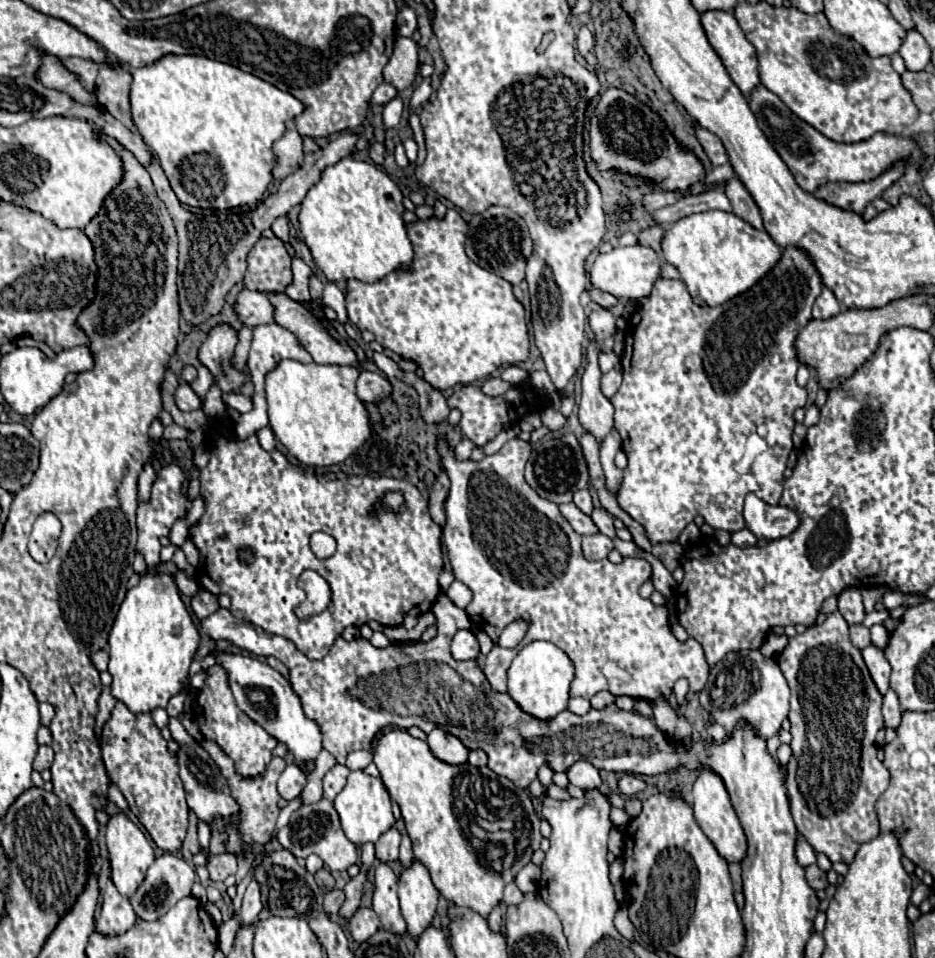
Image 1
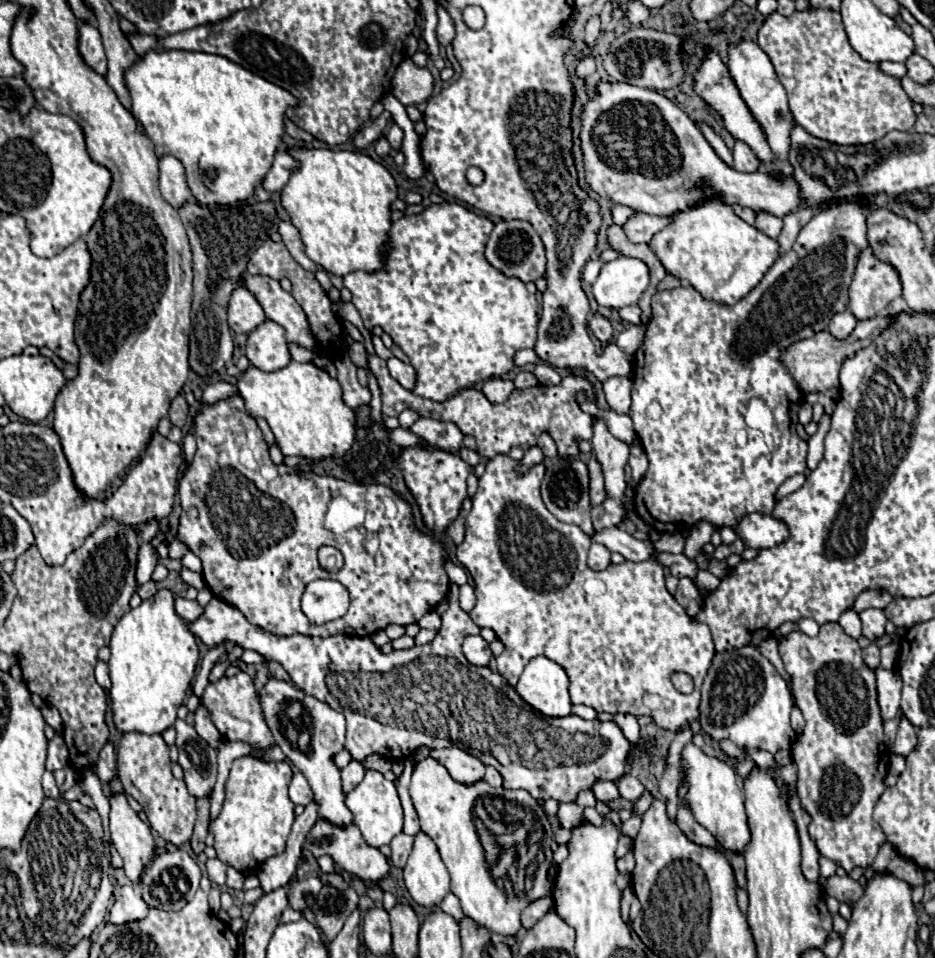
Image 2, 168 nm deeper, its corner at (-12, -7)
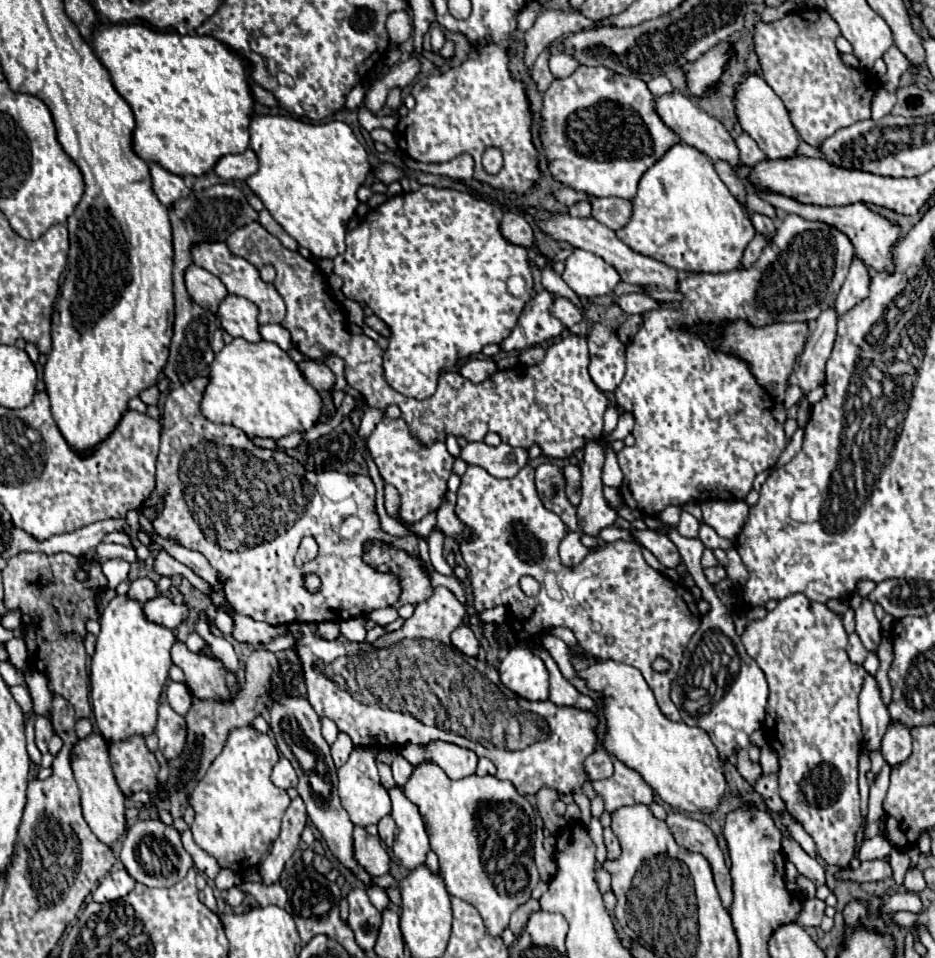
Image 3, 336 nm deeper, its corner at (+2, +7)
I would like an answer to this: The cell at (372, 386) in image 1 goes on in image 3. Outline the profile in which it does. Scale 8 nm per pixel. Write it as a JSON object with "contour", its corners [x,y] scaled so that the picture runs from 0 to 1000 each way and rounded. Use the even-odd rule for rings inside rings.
{"contour":[[[332,376],[332,378],[321,378],[319,382],[325,388],[325,392],[329,395],[329,399],[340,409],[344,409],[344,407],[353,407],[355,409],[355,405],[357,405],[357,388],[349,380],[344,380],[344,378],[340,380],[340,378]]]}

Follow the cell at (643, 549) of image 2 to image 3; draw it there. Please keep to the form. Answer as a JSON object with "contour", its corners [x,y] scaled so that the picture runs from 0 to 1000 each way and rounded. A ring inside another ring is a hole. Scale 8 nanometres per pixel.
{"contour":[[[676,553],[676,559],[680,562],[680,566],[684,570],[695,574],[708,591],[712,591],[712,593],[725,591],[725,587],[727,587],[725,572],[710,557],[699,555],[699,553]]]}

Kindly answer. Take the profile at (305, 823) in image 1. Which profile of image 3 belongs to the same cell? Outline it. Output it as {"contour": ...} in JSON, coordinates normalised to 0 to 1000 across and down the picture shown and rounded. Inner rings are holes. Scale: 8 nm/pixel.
{"contour":[[[379,862],[379,896],[398,914],[415,910],[415,889],[409,885],[404,873],[396,873],[389,864]]]}

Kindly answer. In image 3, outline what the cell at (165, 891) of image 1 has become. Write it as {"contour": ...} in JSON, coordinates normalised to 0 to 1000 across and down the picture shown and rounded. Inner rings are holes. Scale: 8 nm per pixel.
{"contour":[[[150,856],[148,860],[139,862],[135,875],[130,879],[128,898],[135,910],[150,923],[160,927],[182,927],[193,921],[201,906],[205,906],[205,894],[195,885],[193,871],[184,864],[173,860],[171,856]]]}

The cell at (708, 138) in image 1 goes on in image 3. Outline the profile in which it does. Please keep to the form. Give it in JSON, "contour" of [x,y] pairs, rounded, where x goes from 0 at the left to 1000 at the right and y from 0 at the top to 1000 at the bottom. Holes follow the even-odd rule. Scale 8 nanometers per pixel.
{"contour":[[[791,140],[787,144],[787,152],[791,157],[791,167],[800,173],[806,173],[806,171],[811,171],[813,167],[819,165],[819,161],[809,152],[809,148],[800,140]]]}

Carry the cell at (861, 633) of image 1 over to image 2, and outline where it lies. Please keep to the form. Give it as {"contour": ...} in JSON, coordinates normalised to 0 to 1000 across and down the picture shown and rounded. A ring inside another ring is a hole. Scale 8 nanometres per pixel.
{"contour":[[[930,672],[928,676],[922,678],[922,687],[924,687],[924,691],[926,691],[928,697],[937,699],[941,695],[941,676],[937,672]]]}

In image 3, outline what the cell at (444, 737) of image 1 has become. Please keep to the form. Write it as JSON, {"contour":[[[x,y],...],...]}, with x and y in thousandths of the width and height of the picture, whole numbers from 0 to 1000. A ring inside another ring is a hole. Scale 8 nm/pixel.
{"contour":[[[458,775],[456,779],[434,777],[428,781],[428,787],[443,800],[453,793],[468,797],[479,808],[481,814],[505,810],[509,806],[511,795],[511,789],[505,783],[492,781],[481,775]]]}

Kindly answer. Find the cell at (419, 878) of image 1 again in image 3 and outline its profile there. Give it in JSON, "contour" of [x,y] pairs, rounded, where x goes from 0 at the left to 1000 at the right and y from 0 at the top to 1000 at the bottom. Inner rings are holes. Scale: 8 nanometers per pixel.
{"contour":[[[426,820],[417,825],[417,835],[419,835],[419,854],[426,862],[426,871],[419,883],[421,894],[434,908],[445,908],[447,904],[453,902],[460,889],[460,877],[451,852]]]}

